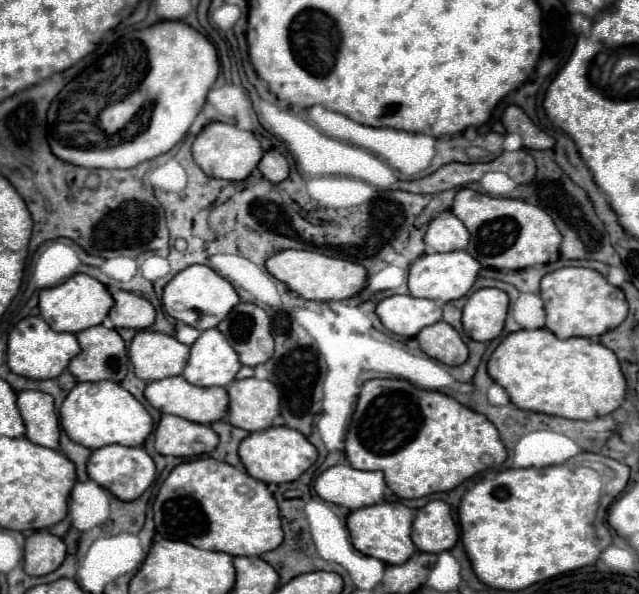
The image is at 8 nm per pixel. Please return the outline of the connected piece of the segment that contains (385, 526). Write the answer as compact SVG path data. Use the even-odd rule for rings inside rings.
M379 502L373 506L365 506L353 510L347 518L347 528L351 532L353 546L361 554L369 554L385 564L401 564L415 554L415 544L411 542L411 524L413 510L401 502Z

